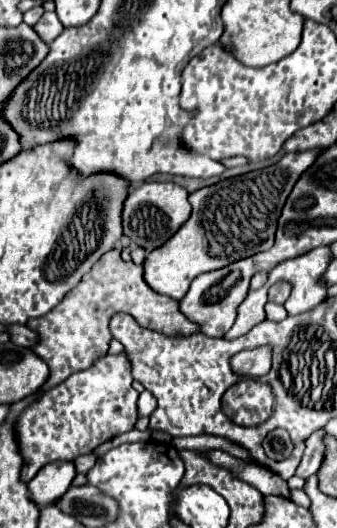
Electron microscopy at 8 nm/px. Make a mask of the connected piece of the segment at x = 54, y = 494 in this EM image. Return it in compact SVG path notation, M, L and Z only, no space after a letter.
M57 460L57 462L49 462L47 466L43 466L37 476L29 482L29 492L31 498L39 504L53 504L61 494L65 494L65 490L71 486L73 478L75 478L75 466L73 462L65 462L65 460Z

